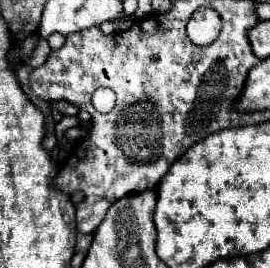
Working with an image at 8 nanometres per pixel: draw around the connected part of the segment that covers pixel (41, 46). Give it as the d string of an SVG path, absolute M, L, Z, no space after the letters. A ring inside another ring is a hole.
M41 38L41 40L37 42L37 48L35 48L35 52L33 52L31 60L29 60L27 64L29 64L29 66L33 66L33 68L37 68L37 66L45 64L45 62L47 62L47 58L49 58L49 52L51 52L49 42L47 42L45 38Z

